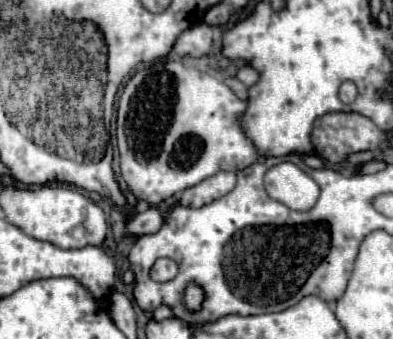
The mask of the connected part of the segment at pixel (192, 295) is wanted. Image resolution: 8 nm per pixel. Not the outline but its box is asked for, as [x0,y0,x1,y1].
[185,284,203,310]

